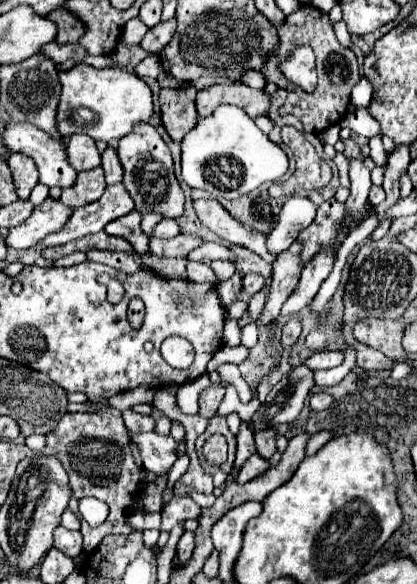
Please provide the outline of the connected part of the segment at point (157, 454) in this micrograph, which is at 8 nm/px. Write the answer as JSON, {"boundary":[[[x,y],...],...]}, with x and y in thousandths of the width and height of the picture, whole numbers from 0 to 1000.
{"boundary":[[[309,738],[309,752],[333,765],[333,776],[343,783],[343,800],[353,807],[391,813],[405,810],[410,796],[424,789],[420,779],[424,759],[410,745],[381,745],[372,738],[353,738],[343,745],[314,745]]]}

